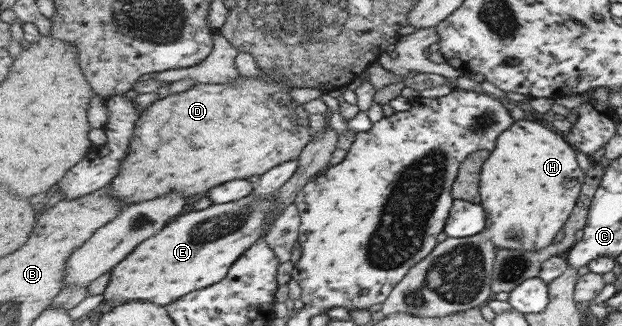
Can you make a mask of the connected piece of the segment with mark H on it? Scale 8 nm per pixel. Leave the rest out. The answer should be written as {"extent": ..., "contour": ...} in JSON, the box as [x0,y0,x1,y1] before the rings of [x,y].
{"extent":[482,115,587,250],"contour":[[[526,115],[510,131],[504,131],[498,137],[498,147],[486,161],[482,171],[482,205],[488,213],[488,229],[495,243],[496,249],[525,249],[539,250],[548,247],[554,237],[564,229],[569,221],[570,213],[574,211],[578,197],[582,191],[582,183],[586,181],[587,174],[580,169],[576,161],[576,151],[554,131],[544,127],[542,123],[534,123],[526,119]]]}

